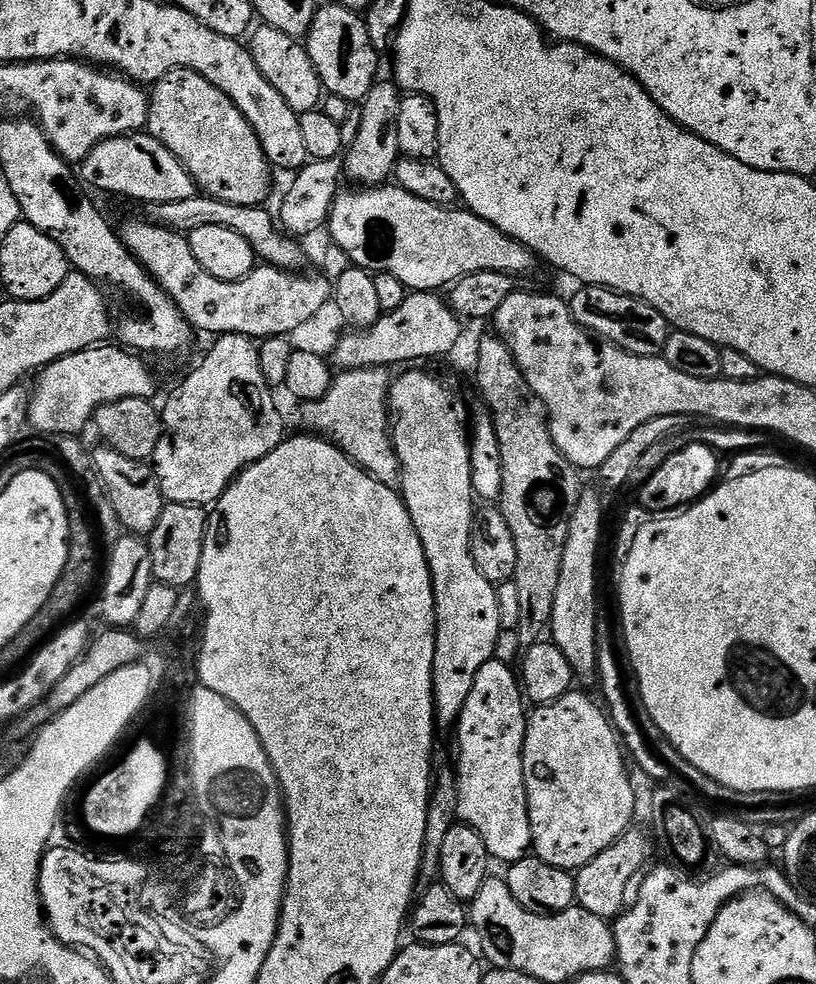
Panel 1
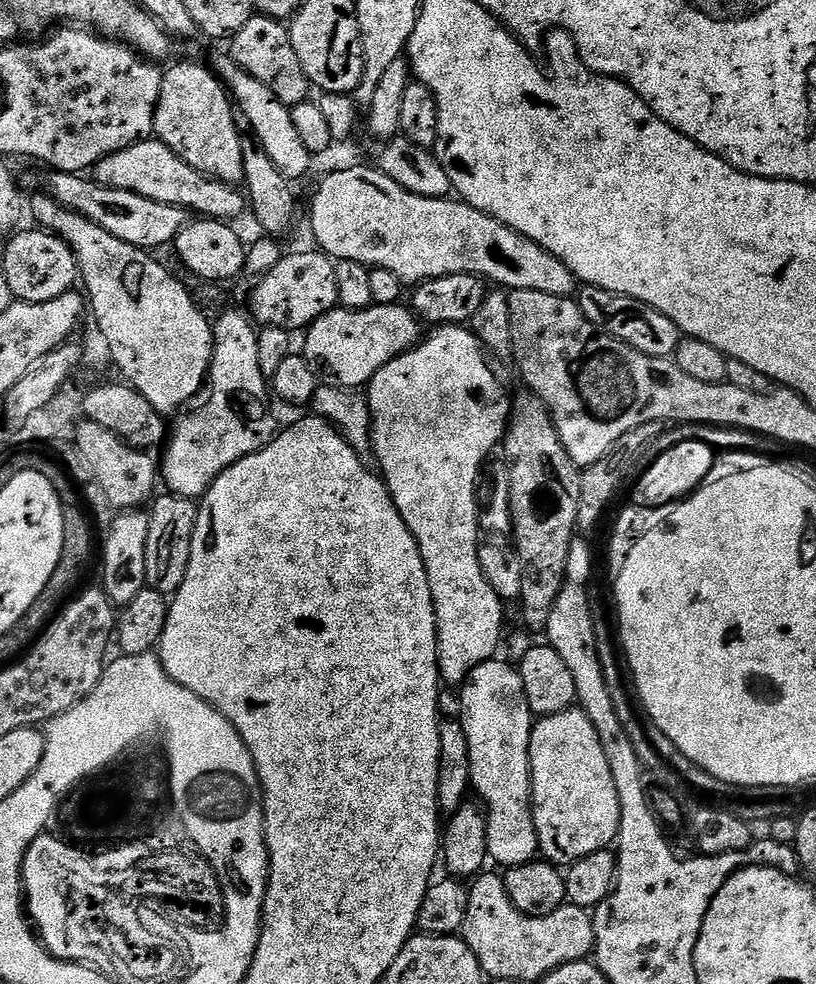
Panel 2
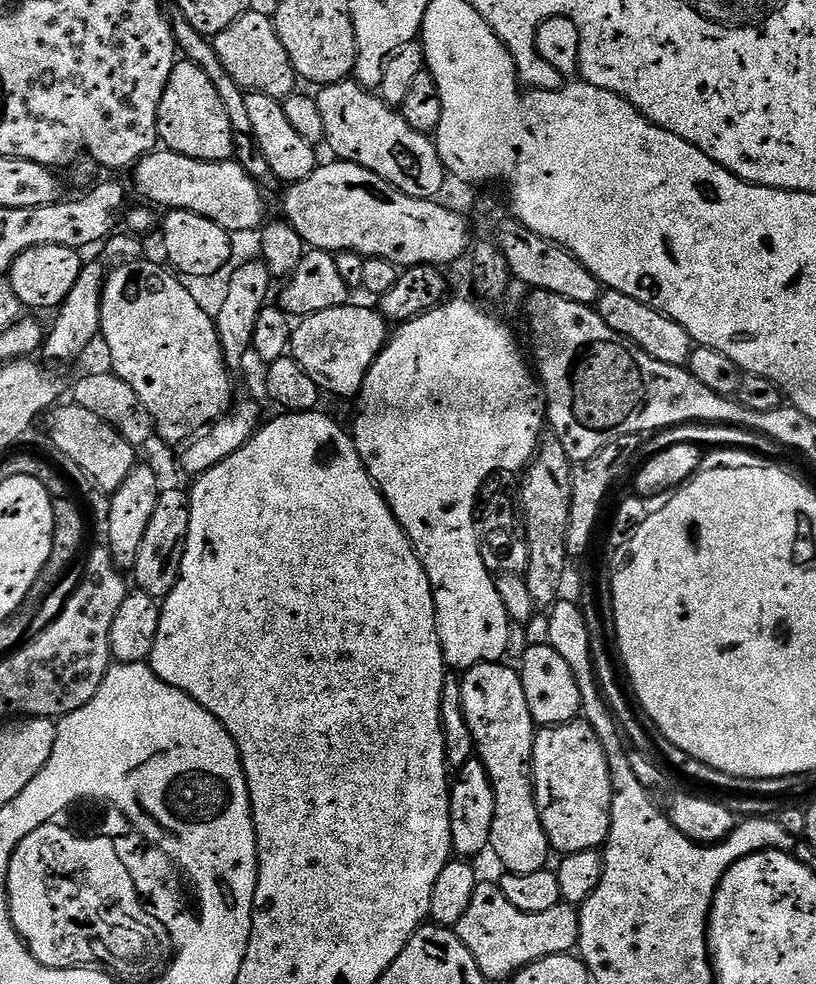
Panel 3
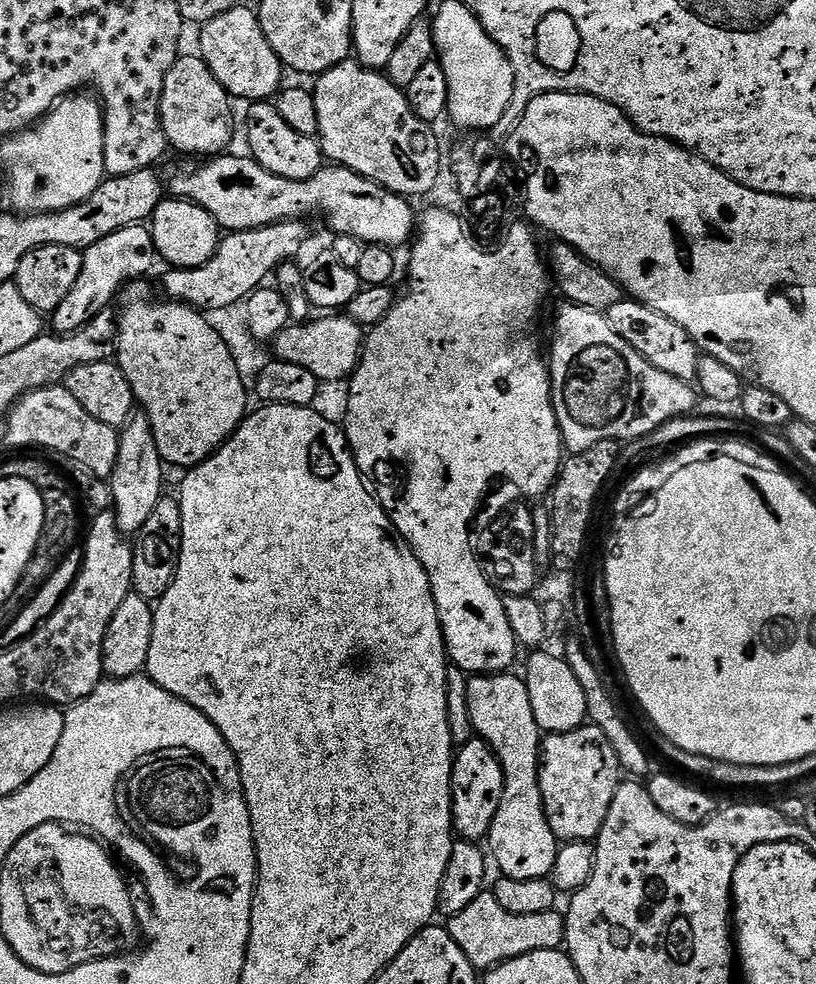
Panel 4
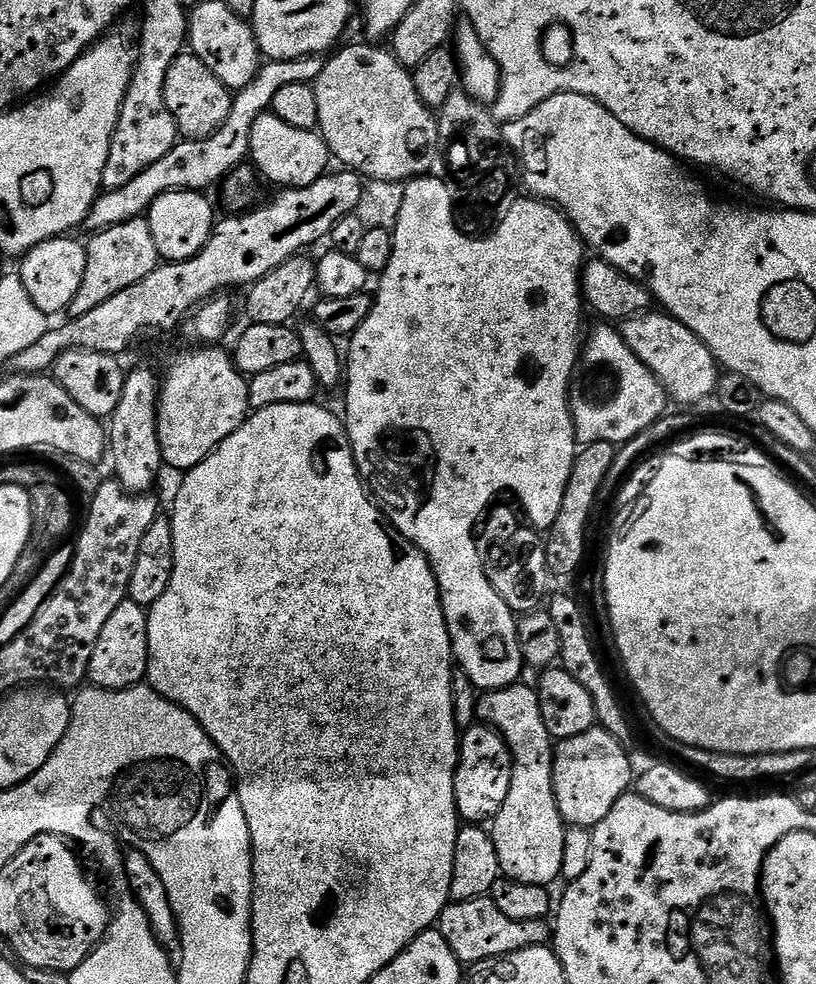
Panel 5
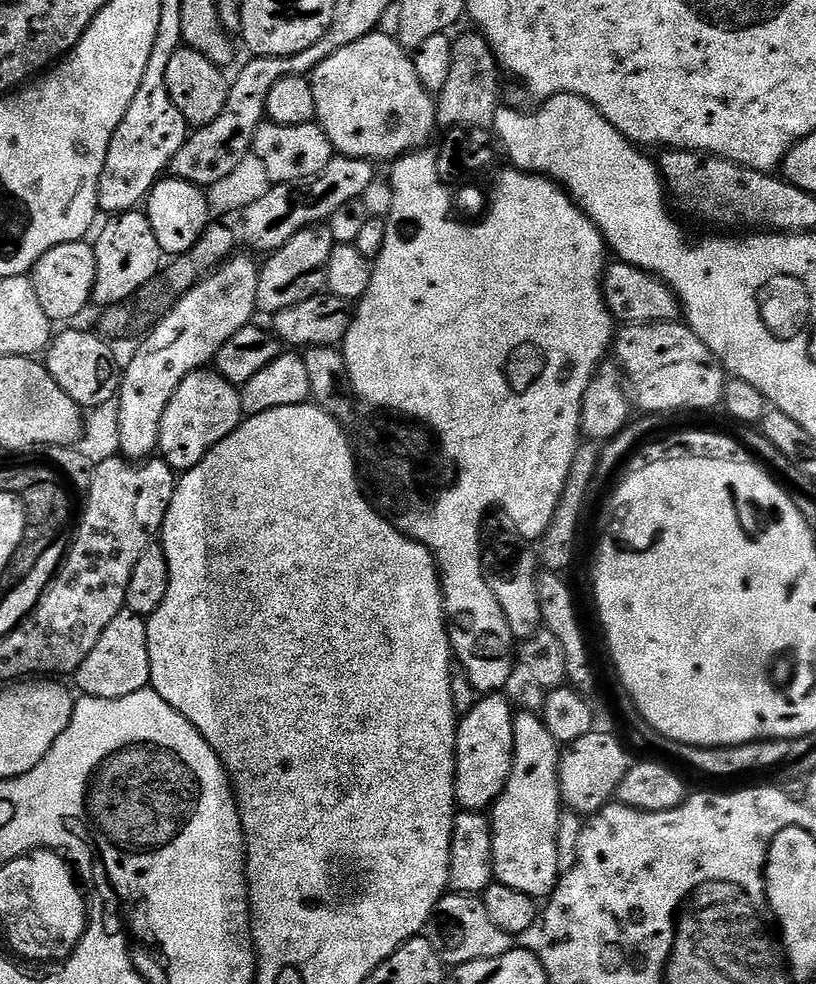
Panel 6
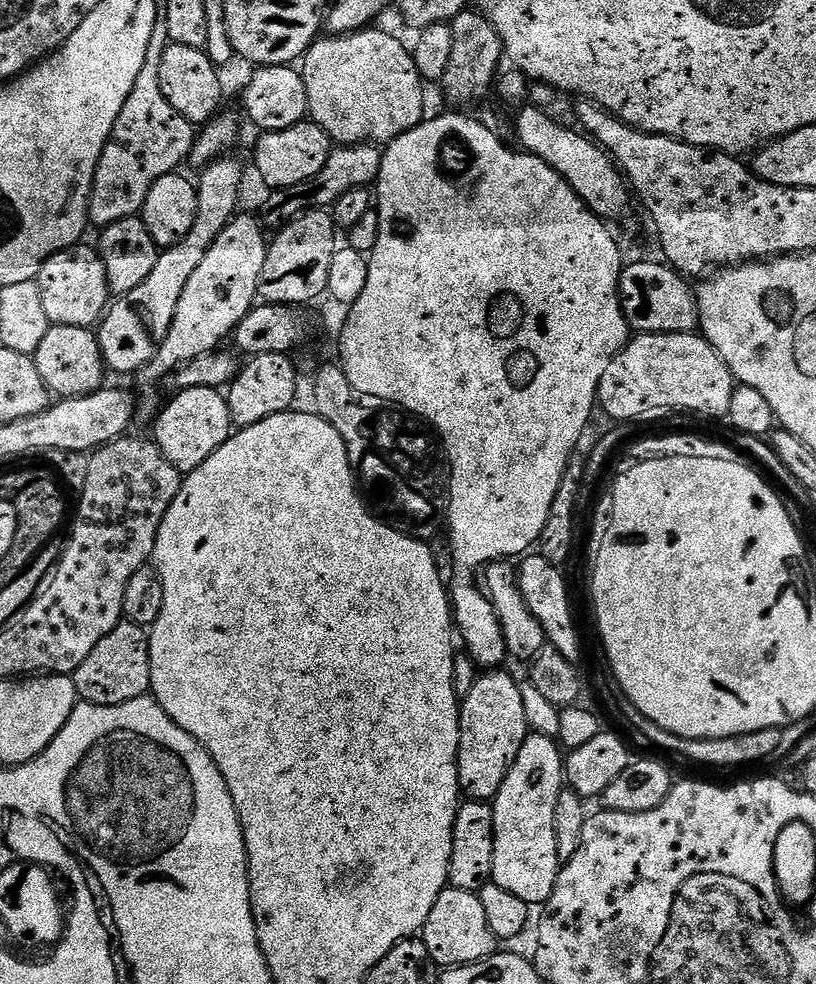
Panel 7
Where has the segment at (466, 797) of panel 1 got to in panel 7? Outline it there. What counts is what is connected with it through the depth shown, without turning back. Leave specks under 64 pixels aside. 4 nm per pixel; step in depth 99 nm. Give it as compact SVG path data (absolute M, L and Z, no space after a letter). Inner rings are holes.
M533 731L522 742L502 790L491 801L494 810L494 870L491 883L510 890L530 906L547 904L562 861L558 858L558 838L554 834L554 810L558 794L566 788L566 756L551 736Z

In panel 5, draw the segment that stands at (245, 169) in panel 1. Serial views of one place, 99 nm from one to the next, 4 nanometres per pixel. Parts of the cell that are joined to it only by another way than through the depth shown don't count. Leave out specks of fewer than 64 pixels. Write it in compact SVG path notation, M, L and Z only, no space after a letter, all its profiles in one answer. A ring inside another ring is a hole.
M182 54L174 58L170 70L166 70L164 97L166 110L170 110L174 118L177 133L185 140L201 140L214 134L214 130L226 122L226 114L230 114L232 109L233 93L225 84L218 82L218 78L214 78L206 62L194 55Z

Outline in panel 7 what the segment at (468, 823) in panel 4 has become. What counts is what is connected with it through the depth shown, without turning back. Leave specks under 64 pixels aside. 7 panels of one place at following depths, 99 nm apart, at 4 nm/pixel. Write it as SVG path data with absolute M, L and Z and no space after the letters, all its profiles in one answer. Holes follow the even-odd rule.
M488 670L477 675L470 694L460 700L460 745L456 761L460 791L468 800L491 802L496 799L502 782L506 782L506 774L510 774L510 766L514 766L514 758L518 758L518 750L522 750L522 742L530 734L522 706L521 685L514 677L500 671L504 670Z

